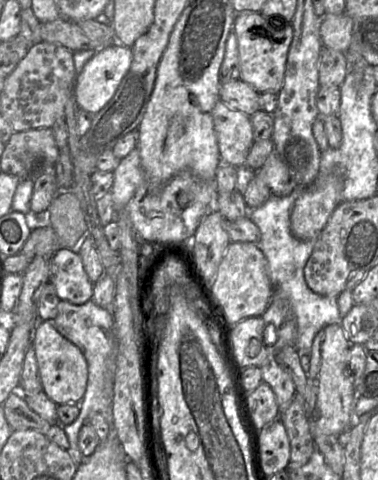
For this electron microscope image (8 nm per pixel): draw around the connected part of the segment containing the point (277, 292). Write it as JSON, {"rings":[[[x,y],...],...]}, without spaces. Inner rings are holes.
{"rings":[[[295,188],[288,196],[272,195],[261,206],[249,209],[249,216],[261,232],[258,247],[267,264],[267,273],[273,288],[273,297],[285,298],[296,317],[296,349],[300,356],[310,355],[315,335],[329,324],[340,324],[337,297],[320,296],[308,287],[304,278],[304,267],[310,258],[317,240],[301,241],[291,232],[290,217],[296,200],[307,188]]]}

